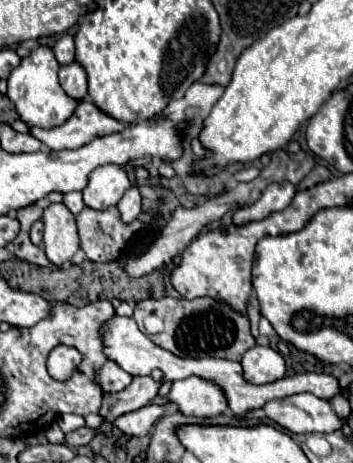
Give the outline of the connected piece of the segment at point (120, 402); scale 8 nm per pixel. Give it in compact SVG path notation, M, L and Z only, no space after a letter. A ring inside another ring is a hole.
M139 376L133 378L131 386L127 386L127 390L121 390L117 394L105 394L103 396L103 406L101 406L101 416L107 420L101 426L101 432L111 432L113 426L111 422L125 412L133 412L137 408L147 406L153 398L157 396L157 382L151 380L151 376Z

